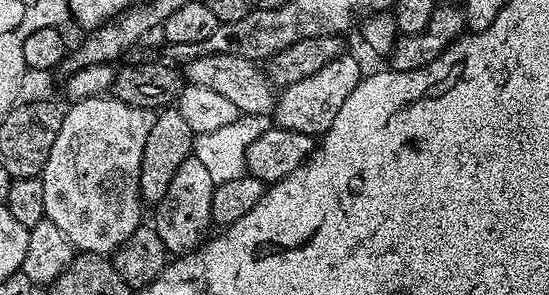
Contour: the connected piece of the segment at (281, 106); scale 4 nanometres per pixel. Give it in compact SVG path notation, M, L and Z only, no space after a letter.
M343 56L332 60L312 76L304 76L304 80L296 80L296 84L285 87L277 95L273 121L292 132L321 136L328 128L332 128L332 120L336 120L336 112L340 112L344 100L348 100L352 88L356 88L356 84L361 82L363 77L364 70L358 67L356 59Z

